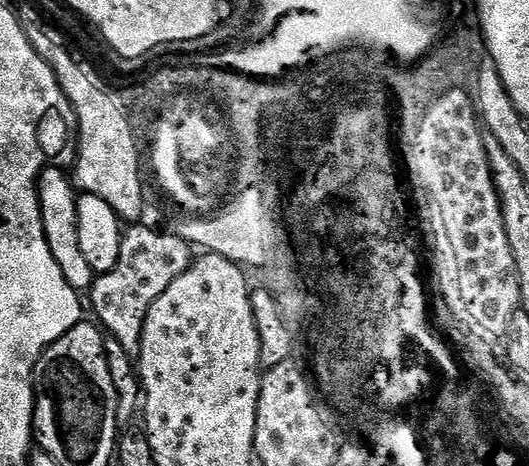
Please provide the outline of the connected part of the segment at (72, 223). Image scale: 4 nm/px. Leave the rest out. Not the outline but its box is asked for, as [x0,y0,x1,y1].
[36,165,98,294]

